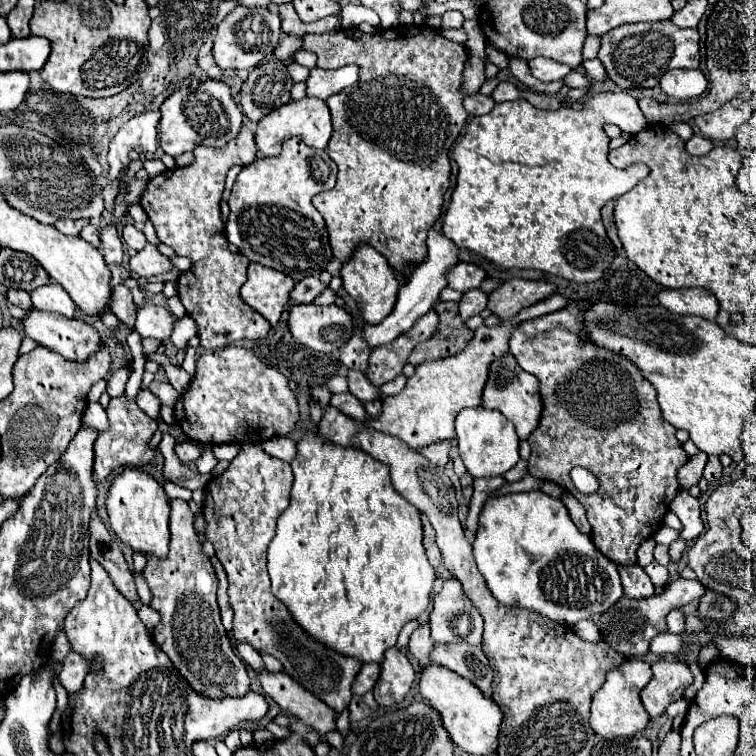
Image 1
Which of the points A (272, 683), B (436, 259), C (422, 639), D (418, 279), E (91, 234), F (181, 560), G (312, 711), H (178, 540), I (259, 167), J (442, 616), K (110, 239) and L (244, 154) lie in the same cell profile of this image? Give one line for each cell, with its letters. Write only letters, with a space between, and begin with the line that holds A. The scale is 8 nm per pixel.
A G
B D
C
E
F H
I
J
K
L

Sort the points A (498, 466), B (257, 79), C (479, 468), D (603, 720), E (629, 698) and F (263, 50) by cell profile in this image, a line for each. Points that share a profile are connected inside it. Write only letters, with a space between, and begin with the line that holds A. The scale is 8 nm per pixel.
A C
B
D E
F

